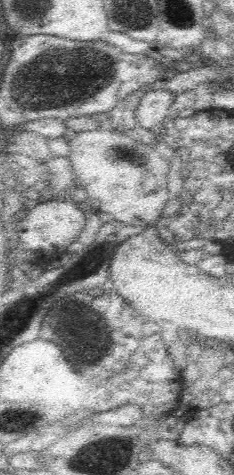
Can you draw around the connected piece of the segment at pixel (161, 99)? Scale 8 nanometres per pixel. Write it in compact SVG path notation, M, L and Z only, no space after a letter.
M149 89L136 111L136 120L142 128L151 129L171 116L171 106L177 96L166 89Z

